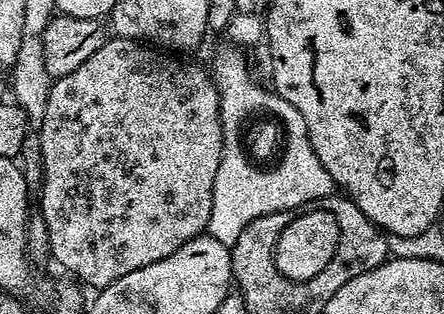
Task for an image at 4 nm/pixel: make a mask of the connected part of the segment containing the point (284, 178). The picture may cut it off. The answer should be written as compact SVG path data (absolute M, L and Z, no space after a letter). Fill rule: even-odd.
M267 95L262 100L289 134L290 146L285 147L283 158L272 169L259 171L244 164L243 157L237 151L238 145L226 145L223 148L221 167L217 167L217 179L213 179L213 211L209 215L206 232L217 239L217 243L228 247L237 243L237 235L241 235L241 231L253 223L253 219L286 209L302 210L332 196L337 189L333 175L321 167L317 151L313 151L313 143L307 134L305 119L301 119L301 111L297 111L293 103L278 95Z

